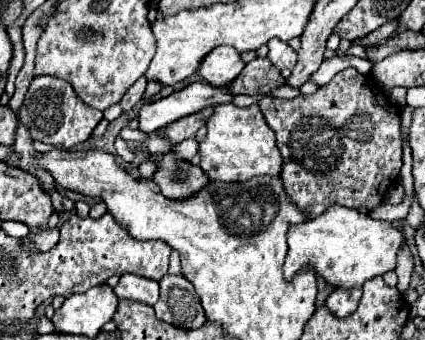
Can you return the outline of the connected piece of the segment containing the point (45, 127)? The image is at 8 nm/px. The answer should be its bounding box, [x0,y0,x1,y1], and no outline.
[18,75,102,149]

